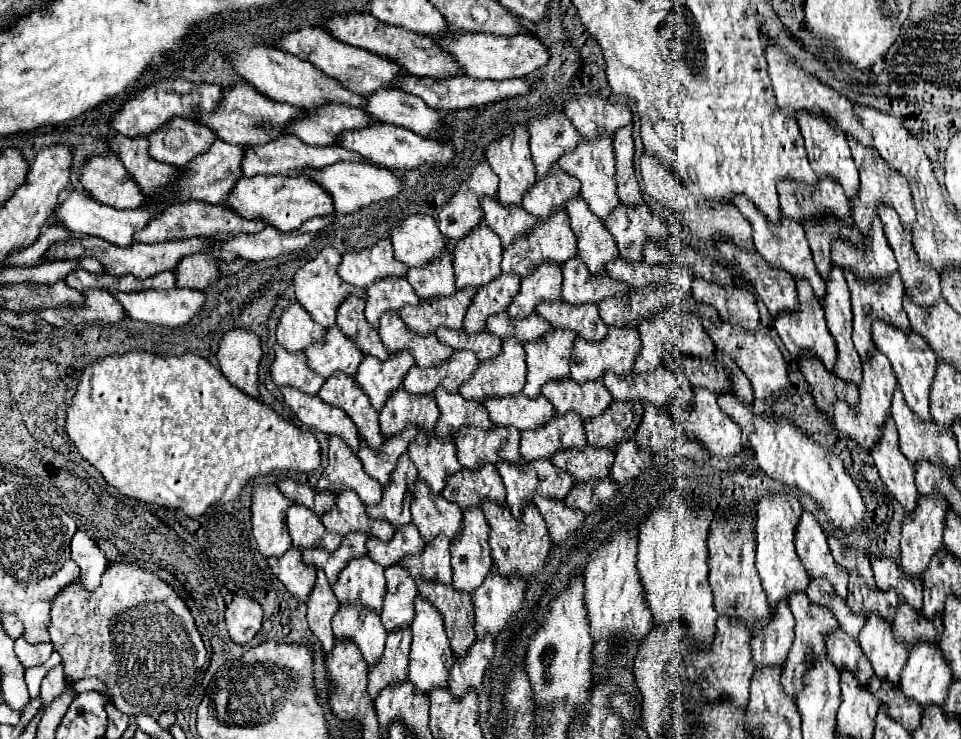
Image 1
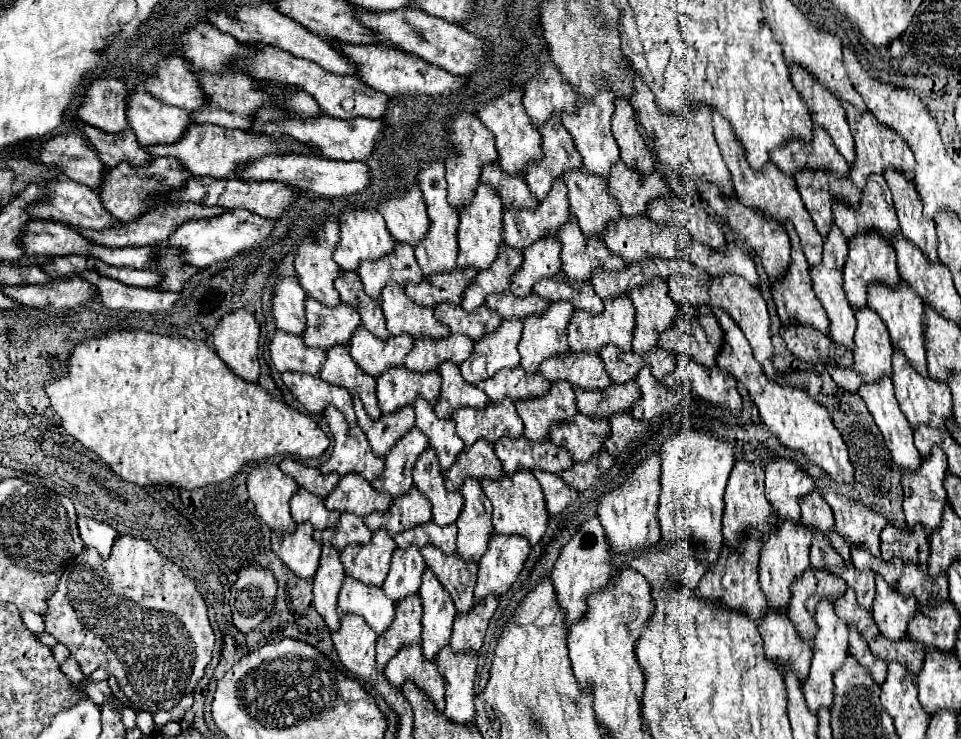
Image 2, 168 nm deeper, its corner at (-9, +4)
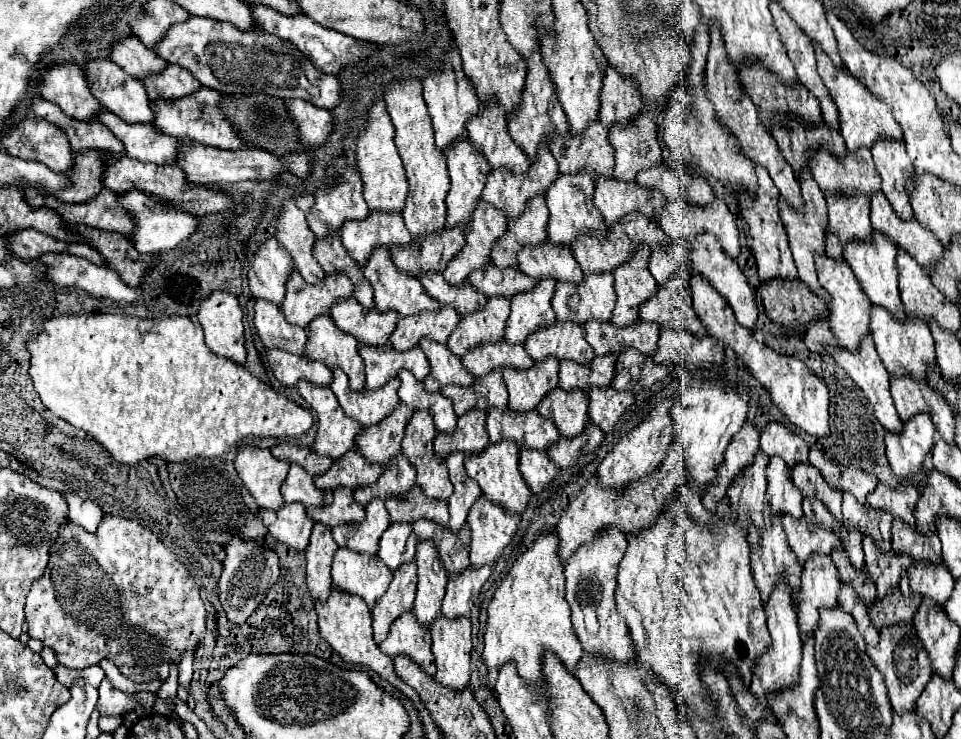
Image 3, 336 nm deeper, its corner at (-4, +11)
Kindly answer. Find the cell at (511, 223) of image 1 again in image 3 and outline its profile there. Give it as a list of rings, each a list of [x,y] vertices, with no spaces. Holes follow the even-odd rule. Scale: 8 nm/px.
[[[496,104],[482,108],[468,124],[468,140],[488,160],[490,168],[506,168],[514,174],[526,174],[530,160],[518,150],[514,140],[510,140],[502,114],[502,108]]]

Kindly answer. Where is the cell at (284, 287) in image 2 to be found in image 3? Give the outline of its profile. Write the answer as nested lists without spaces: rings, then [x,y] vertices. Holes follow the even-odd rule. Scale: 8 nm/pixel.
[[[276,238],[266,240],[256,252],[252,268],[248,272],[252,296],[256,300],[268,300],[276,306],[282,306],[292,268],[294,260],[276,242]]]

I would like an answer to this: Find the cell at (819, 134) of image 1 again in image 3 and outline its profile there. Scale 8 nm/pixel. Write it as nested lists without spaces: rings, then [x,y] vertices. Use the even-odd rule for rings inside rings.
[[[772,2],[770,12],[774,16],[774,26],[778,28],[778,34],[788,52],[788,58],[792,60],[796,68],[798,80],[818,98],[824,122],[832,128],[838,128],[838,108],[834,108],[834,100],[830,100],[830,94],[826,92],[826,86],[822,84],[822,78],[816,72],[814,48],[808,36],[790,20],[790,16],[778,4]]]

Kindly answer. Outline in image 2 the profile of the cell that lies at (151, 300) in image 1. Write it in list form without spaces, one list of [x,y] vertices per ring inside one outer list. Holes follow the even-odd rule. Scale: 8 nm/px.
[[[79,271],[79,277],[85,279],[95,287],[97,299],[109,309],[127,309],[127,311],[167,311],[179,299],[177,293],[157,291],[157,289],[143,289],[143,287],[129,287],[115,279],[97,275],[95,271]]]

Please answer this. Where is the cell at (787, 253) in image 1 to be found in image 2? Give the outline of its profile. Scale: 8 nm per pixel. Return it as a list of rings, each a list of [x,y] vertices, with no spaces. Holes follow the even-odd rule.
[[[713,111],[713,129],[715,129],[715,139],[719,143],[719,149],[721,149],[721,155],[731,171],[731,177],[733,177],[733,187],[737,191],[737,197],[741,203],[747,203],[747,207],[753,207],[769,217],[775,217],[779,223],[785,223],[785,221],[791,221],[795,225],[795,231],[801,239],[801,245],[803,245],[803,253],[809,261],[809,265],[815,265],[819,263],[821,259],[821,253],[823,253],[823,237],[819,235],[819,231],[815,229],[815,223],[809,215],[809,211],[805,209],[803,201],[801,201],[801,195],[797,191],[797,185],[791,177],[787,177],[785,173],[781,173],[771,161],[765,163],[765,167],[761,167],[759,171],[751,169],[751,165],[747,163],[747,157],[743,155],[743,147],[739,145],[731,125],[727,119],[723,119],[723,115],[719,111]]]

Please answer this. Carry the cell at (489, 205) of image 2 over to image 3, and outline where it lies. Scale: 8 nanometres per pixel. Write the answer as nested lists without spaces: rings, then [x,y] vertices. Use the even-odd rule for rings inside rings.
[[[464,138],[458,140],[450,146],[450,152],[446,152],[446,160],[448,160],[448,172],[450,172],[450,180],[452,180],[452,188],[446,196],[446,206],[448,206],[448,218],[446,218],[446,228],[456,228],[462,226],[464,230],[470,228],[470,220],[474,214],[474,208],[480,202],[482,190],[486,186],[488,174],[492,172],[490,166],[486,164],[484,156],[480,156],[478,150],[474,150],[474,146]]]

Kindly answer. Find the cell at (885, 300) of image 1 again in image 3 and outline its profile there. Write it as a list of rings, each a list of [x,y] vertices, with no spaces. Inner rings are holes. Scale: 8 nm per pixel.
[[[826,196],[828,202],[828,238],[826,256],[844,260],[844,246],[848,242],[872,240],[874,228],[870,224],[868,196]]]

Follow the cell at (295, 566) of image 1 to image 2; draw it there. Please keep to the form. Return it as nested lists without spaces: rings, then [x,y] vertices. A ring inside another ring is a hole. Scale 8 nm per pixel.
[[[301,523],[291,535],[271,535],[271,547],[277,557],[303,579],[311,579],[319,567],[321,543],[313,539],[311,523]]]

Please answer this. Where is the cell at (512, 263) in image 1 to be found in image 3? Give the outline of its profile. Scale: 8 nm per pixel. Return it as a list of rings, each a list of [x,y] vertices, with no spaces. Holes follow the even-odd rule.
[[[542,146],[538,150],[538,160],[522,176],[514,176],[512,172],[506,172],[504,168],[492,170],[490,178],[486,182],[486,188],[482,192],[482,200],[486,200],[488,204],[492,204],[494,208],[500,208],[506,214],[506,218],[518,218],[526,210],[526,202],[530,198],[534,198],[534,196],[546,196],[546,192],[548,192],[550,184],[554,184],[556,176],[558,176],[558,162],[550,154],[550,150],[546,146]]]

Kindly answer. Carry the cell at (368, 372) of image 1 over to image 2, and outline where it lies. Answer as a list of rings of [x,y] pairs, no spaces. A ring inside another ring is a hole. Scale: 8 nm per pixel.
[[[361,325],[351,335],[349,351],[357,359],[357,363],[363,371],[377,377],[395,365],[397,367],[403,365],[407,351],[411,351],[411,343],[413,343],[413,339],[407,333],[395,335],[395,337],[389,337],[383,341],[383,339],[371,335]]]

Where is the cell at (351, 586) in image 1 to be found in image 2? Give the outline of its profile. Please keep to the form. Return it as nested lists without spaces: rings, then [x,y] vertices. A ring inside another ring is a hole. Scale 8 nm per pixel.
[[[385,527],[377,529],[367,545],[347,545],[341,549],[341,563],[345,573],[367,583],[381,587],[389,571],[391,553],[395,543]]]

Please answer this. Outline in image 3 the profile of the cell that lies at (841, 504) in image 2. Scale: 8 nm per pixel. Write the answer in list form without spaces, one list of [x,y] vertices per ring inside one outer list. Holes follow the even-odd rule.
[[[812,448],[810,450],[810,464],[822,472],[824,480],[832,488],[838,488],[842,492],[850,492],[860,504],[866,504],[866,496],[870,492],[874,492],[874,488],[878,484],[878,480],[864,470],[836,466],[826,450]]]

